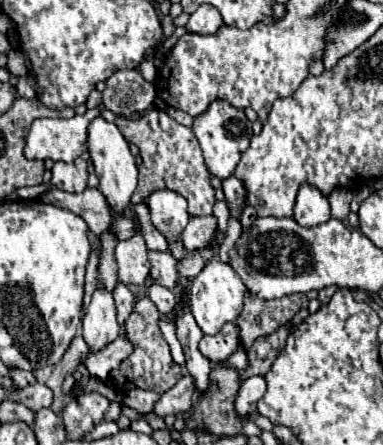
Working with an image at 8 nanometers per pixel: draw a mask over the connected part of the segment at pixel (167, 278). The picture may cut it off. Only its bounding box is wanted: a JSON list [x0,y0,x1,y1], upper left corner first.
[148,251,178,289]

